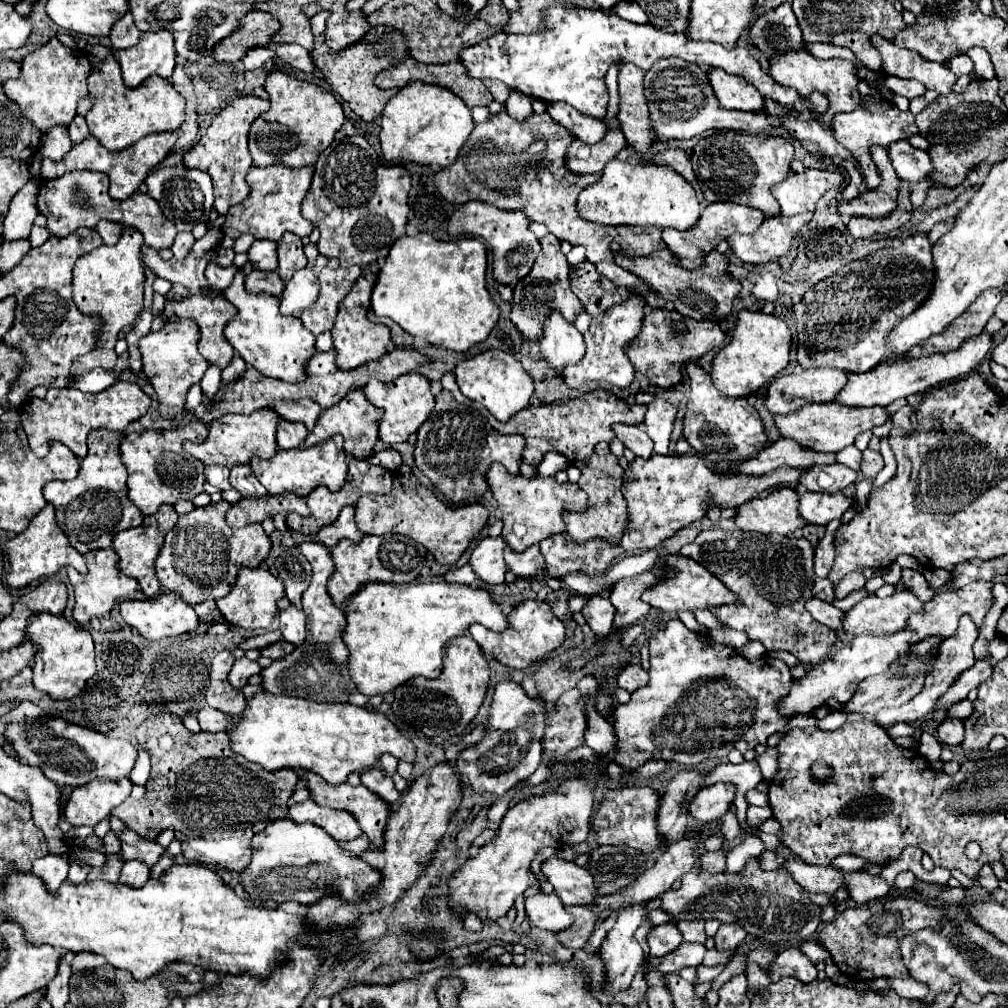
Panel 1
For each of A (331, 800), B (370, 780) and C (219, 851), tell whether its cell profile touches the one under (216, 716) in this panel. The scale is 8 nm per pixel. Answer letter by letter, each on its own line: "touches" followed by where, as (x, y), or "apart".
A: apart
B: apart
C: touches (214, 731)

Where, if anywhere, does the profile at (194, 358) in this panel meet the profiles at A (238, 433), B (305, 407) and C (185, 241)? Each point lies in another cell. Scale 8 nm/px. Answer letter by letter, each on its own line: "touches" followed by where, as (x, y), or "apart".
A: apart
B: apart
C: apart

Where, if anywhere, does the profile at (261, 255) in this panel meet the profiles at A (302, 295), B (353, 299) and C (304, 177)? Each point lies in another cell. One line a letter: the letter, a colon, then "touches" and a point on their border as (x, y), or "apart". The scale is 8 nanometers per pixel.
A: apart
B: apart
C: touches (267, 239)

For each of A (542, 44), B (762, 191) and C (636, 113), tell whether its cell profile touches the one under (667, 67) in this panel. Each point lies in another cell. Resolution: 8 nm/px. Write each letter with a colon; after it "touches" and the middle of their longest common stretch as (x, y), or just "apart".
A: touches (676, 57)
B: touches (750, 133)
C: touches (648, 107)

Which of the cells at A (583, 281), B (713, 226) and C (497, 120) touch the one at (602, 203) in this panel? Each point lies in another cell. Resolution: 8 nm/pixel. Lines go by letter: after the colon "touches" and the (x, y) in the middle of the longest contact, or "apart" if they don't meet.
A: apart
B: touches (689, 227)
C: touches (577, 199)

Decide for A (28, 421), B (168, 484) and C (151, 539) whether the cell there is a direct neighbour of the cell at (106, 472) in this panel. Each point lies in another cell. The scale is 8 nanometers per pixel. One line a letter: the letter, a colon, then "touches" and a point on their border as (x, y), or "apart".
A: touches (95, 429)
B: touches (127, 479)
C: touches (125, 530)

